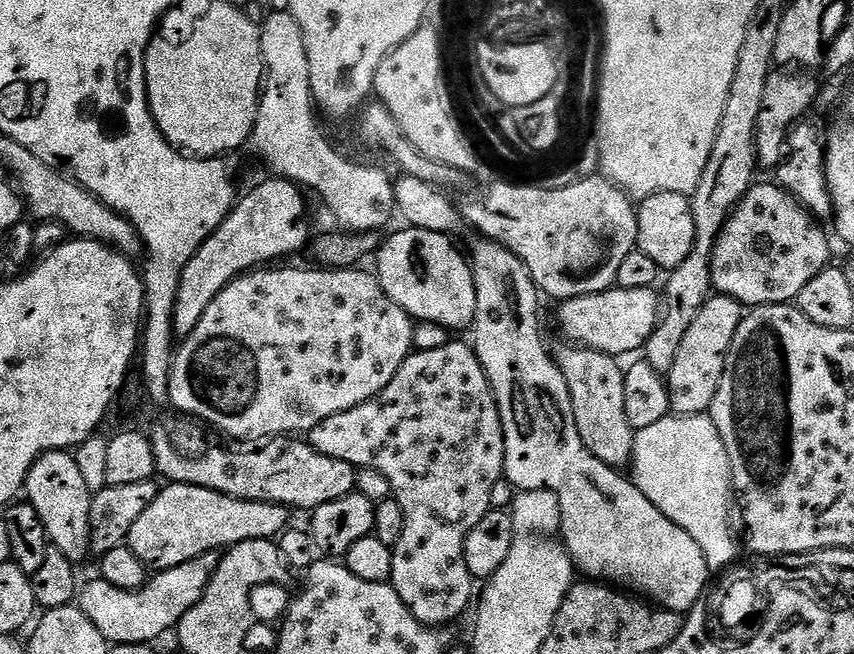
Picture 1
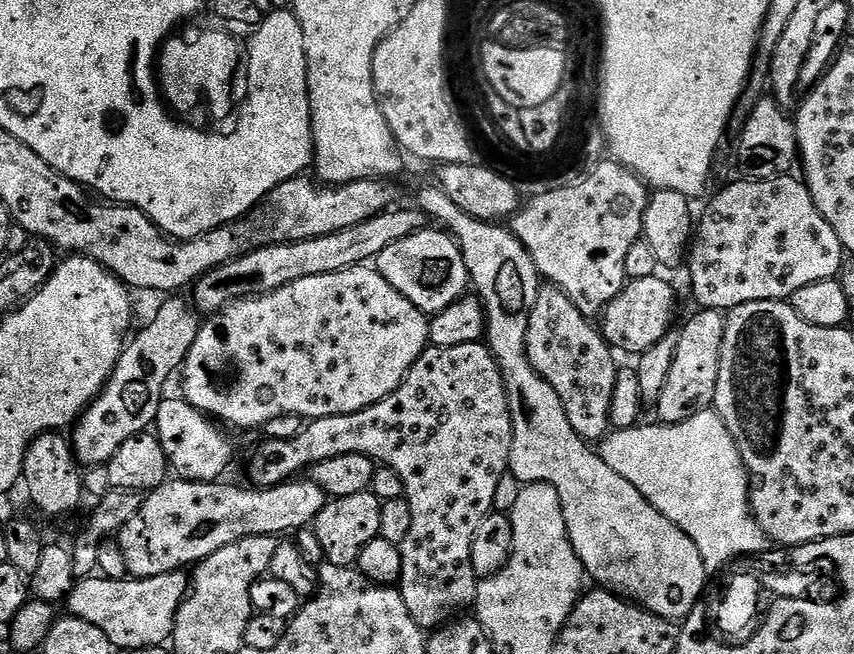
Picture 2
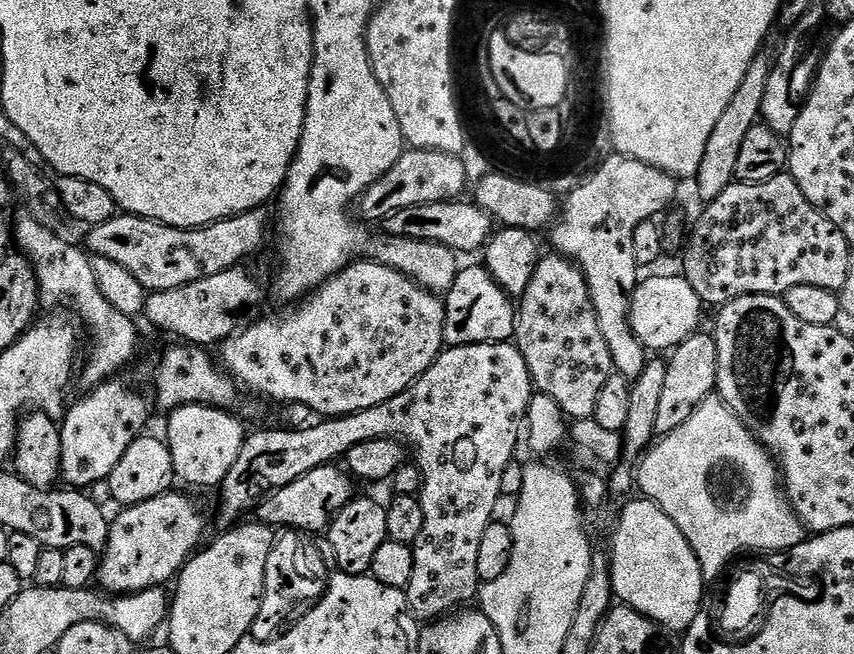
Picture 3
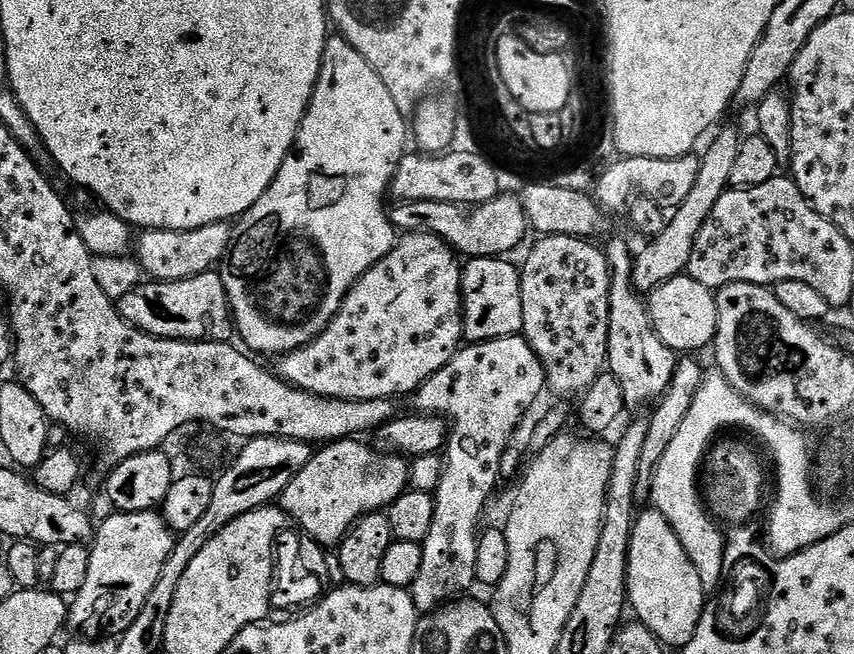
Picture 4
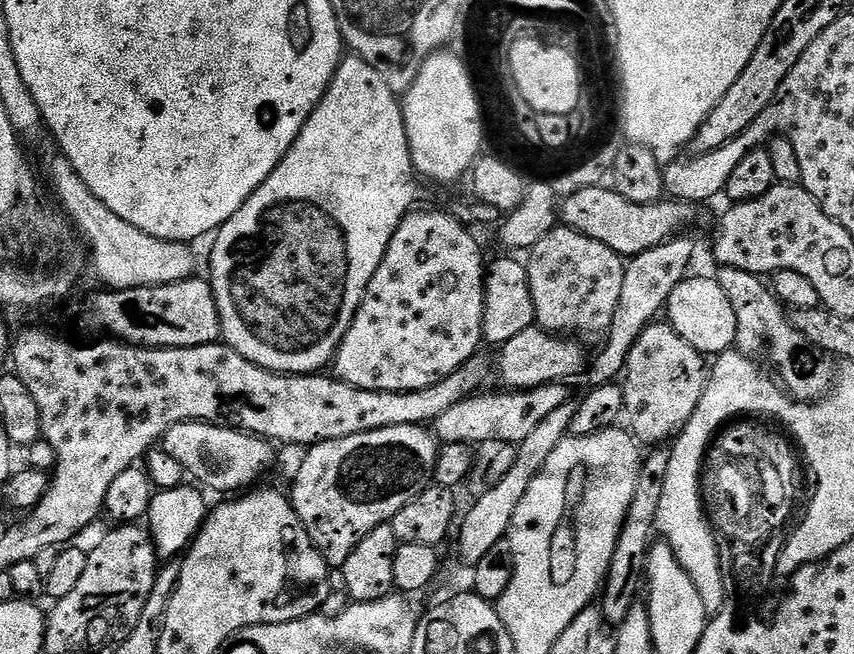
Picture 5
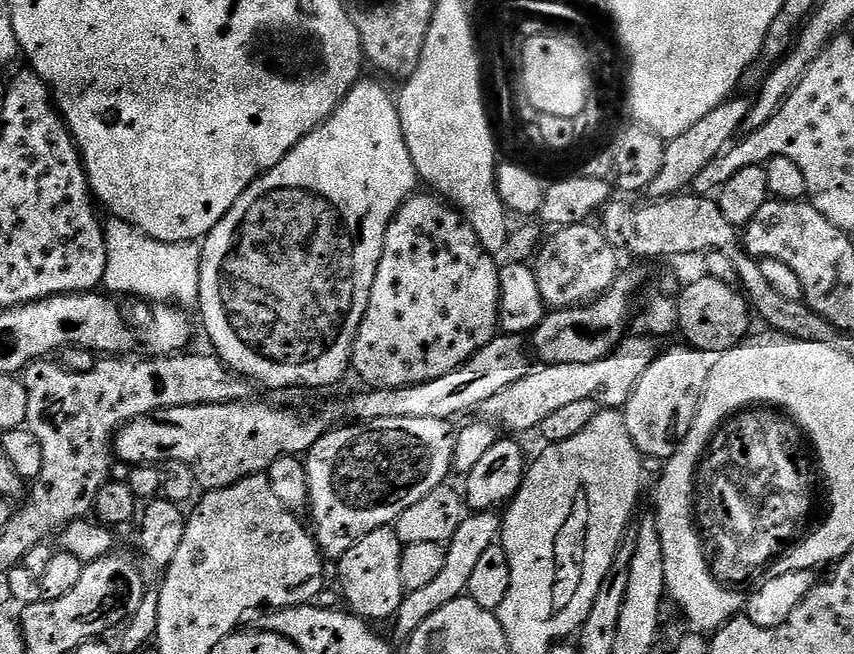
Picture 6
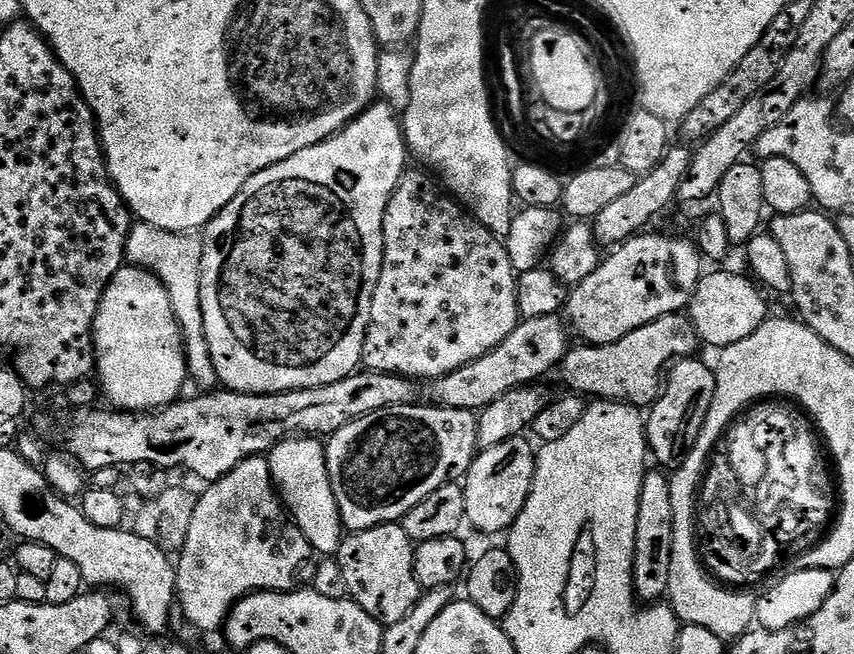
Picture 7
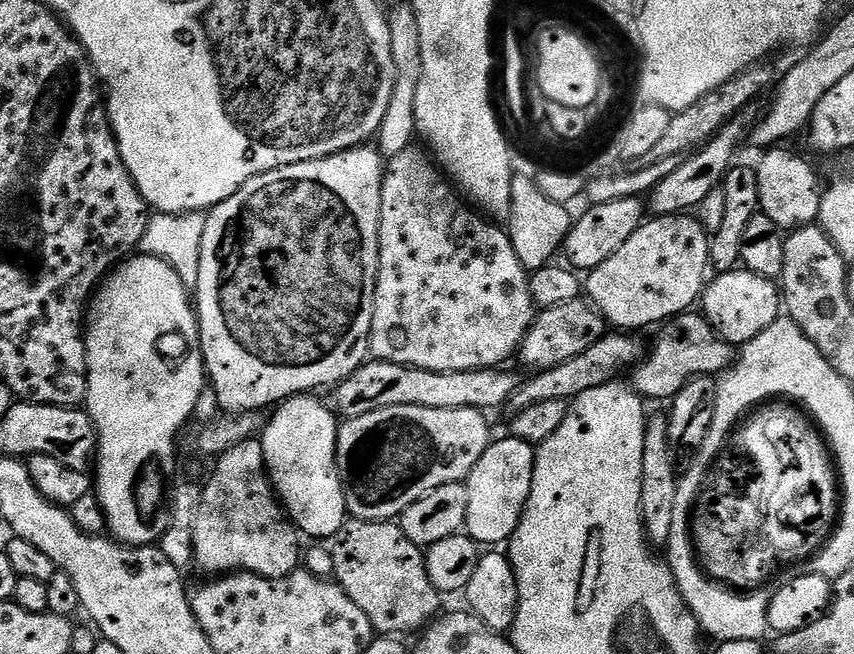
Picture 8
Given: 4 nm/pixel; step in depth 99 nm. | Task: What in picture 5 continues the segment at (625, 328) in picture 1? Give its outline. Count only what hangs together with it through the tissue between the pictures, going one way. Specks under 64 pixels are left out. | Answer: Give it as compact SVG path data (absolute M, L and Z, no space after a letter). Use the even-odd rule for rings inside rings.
M694 276L686 278L674 290L674 294L670 294L666 320L701 356L715 358L733 347L736 341L737 319L734 318L730 298L726 298L726 290L722 290L720 283L714 278L708 277L707 280L704 276Z

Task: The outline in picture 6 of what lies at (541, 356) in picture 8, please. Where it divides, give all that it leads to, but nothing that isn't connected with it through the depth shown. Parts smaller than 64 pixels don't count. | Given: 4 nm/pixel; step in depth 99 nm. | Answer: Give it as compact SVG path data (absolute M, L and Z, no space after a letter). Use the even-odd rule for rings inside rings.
M497 334L482 350L473 354L467 362L458 370L450 370L450 374L442 374L442 378L434 378L430 382L421 384L407 384L401 388L368 388L360 392L348 404L348 412L353 421L373 420L374 418L442 418L452 420L463 412L472 412L483 409L484 403L494 394L506 390L506 386L514 386L518 378L522 378L530 371L530 352L526 347L524 336L513 336L511 334Z

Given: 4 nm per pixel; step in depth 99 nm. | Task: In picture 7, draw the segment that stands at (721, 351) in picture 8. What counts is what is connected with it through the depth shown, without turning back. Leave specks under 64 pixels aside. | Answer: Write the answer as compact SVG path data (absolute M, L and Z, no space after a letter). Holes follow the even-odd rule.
M675 312L674 314L666 314L630 334L626 334L626 338L618 338L618 342L613 344L581 343L579 347L569 347L564 360L558 366L560 380L568 387L565 389L569 393L596 400L617 400L619 404L630 404L633 408L644 410L655 404L656 399L660 397L670 366L675 364L677 360L695 357L699 353L696 351L702 348L702 341L698 330L694 330L691 315Z

